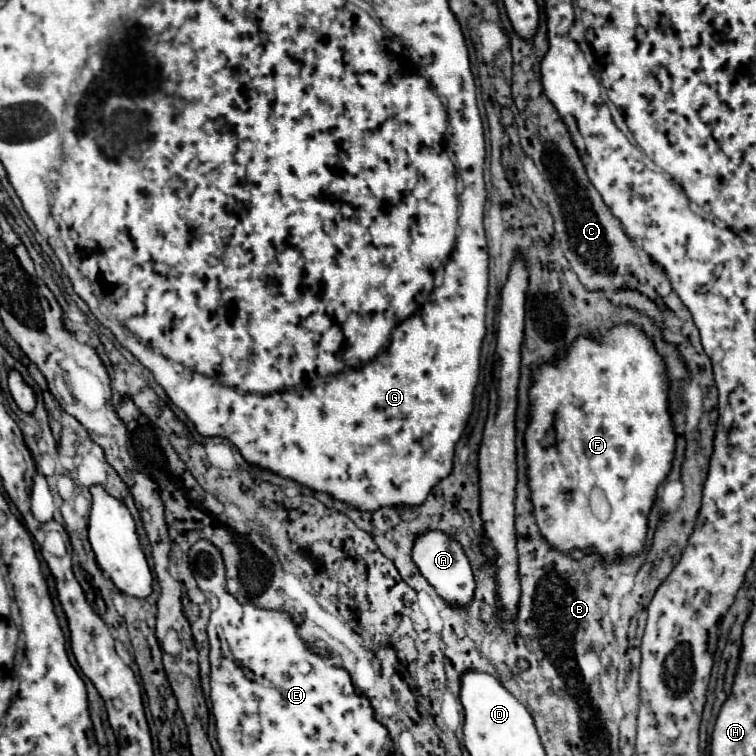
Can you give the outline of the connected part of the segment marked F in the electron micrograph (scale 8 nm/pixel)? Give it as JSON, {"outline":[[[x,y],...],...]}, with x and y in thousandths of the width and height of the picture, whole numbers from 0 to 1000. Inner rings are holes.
{"outline":[[[821,429],[813,431],[808,437],[800,439],[795,452],[787,452],[784,447],[763,447],[763,452],[758,452],[753,468],[737,479],[737,484],[716,484],[716,489],[710,489],[708,495],[708,505],[705,505],[705,516],[700,516],[700,524],[705,526],[705,548],[700,556],[700,566],[694,571],[694,587],[697,587],[697,616],[700,616],[700,643],[702,643],[702,661],[708,669],[708,685],[713,693],[716,706],[721,706],[721,712],[726,714],[726,720],[737,728],[747,728],[755,730],[758,738],[769,738],[774,730],[790,730],[795,733],[803,743],[819,741],[821,735],[835,735],[835,733],[845,733],[851,728],[851,714],[856,706],[856,680],[861,675],[864,659],[866,659],[866,648],[869,643],[880,635],[880,630],[888,622],[888,606],[890,606],[890,595],[893,595],[893,574],[888,566],[888,553],[885,553],[885,542],[882,542],[882,511],[874,503],[877,495],[877,476],[874,471],[864,463],[864,455],[858,452],[858,447],[835,429]],[[726,550],[731,553],[731,582],[726,590]],[[792,643],[800,656],[803,664],[808,669],[808,683],[803,685],[803,690],[792,688],[784,683],[782,677],[782,648]]]}

